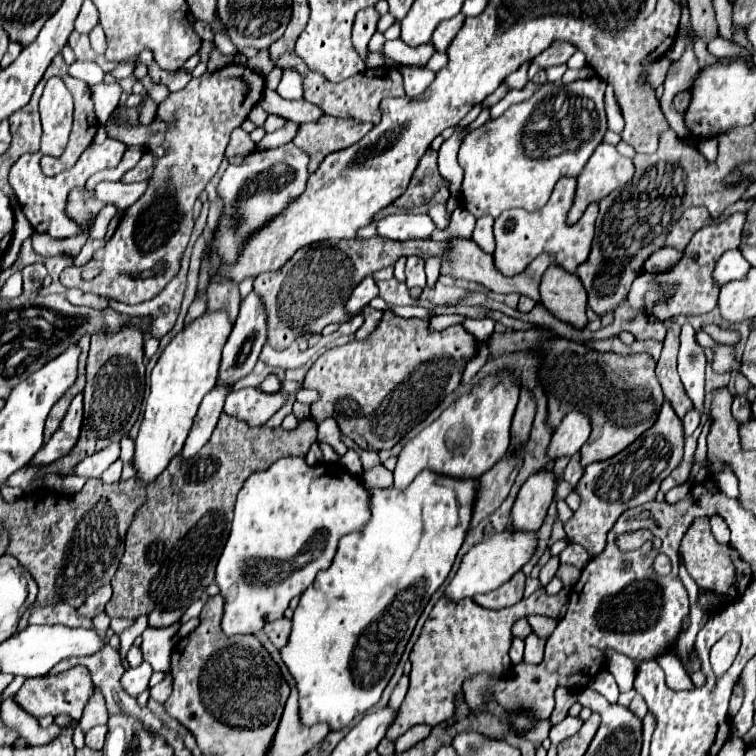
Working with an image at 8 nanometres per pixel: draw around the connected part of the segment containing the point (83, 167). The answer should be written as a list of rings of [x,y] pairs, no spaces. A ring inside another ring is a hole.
[[[106,138],[102,144],[98,146],[88,146],[86,152],[78,158],[78,162],[62,172],[62,174],[56,174],[56,176],[44,176],[42,170],[40,170],[40,164],[38,164],[38,154],[24,154],[20,156],[12,168],[10,168],[10,186],[14,188],[16,196],[18,196],[18,202],[22,206],[22,212],[26,212],[26,218],[30,220],[32,228],[36,232],[44,232],[44,234],[50,234],[52,238],[70,238],[70,236],[76,236],[76,234],[84,234],[84,228],[82,224],[78,224],[76,220],[72,220],[68,214],[66,214],[66,206],[68,206],[68,194],[74,190],[74,188],[84,188],[88,179],[94,175],[98,170],[102,170],[102,166],[106,168],[106,164],[119,164],[126,150],[126,146],[120,142],[120,140],[114,140],[114,138]]]

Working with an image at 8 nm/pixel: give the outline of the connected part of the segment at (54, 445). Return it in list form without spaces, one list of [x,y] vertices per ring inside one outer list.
[[[80,392],[70,408],[66,418],[62,420],[60,428],[54,432],[52,440],[40,448],[40,452],[36,452],[36,456],[32,458],[34,464],[50,464],[62,456],[66,456],[78,442],[80,438],[80,430],[82,430],[82,420],[84,420],[84,394]]]

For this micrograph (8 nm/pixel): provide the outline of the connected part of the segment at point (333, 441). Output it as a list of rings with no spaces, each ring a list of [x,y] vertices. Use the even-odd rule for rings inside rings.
[[[328,418],[328,420],[324,420],[324,422],[318,424],[318,440],[320,440],[320,442],[328,442],[328,444],[342,456],[348,448],[346,448],[346,444],[340,440],[340,436],[342,436],[342,432],[340,432],[340,426],[338,426],[336,420]]]

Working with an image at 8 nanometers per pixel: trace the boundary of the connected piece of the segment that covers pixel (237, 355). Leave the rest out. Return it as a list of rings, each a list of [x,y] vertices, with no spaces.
[[[252,292],[248,294],[248,298],[240,304],[240,314],[234,322],[232,334],[224,346],[222,352],[222,364],[220,364],[220,374],[218,374],[218,384],[220,386],[234,386],[238,380],[242,380],[244,376],[248,376],[254,368],[254,364],[258,362],[260,350],[266,342],[266,316],[264,316],[264,306],[260,304],[260,298]]]

